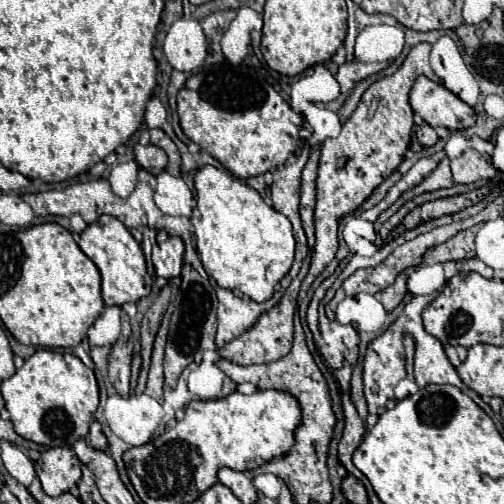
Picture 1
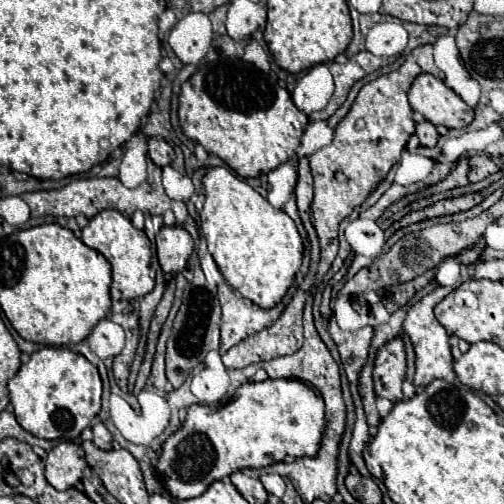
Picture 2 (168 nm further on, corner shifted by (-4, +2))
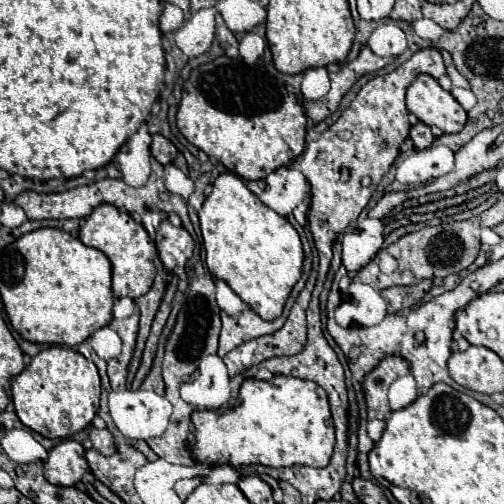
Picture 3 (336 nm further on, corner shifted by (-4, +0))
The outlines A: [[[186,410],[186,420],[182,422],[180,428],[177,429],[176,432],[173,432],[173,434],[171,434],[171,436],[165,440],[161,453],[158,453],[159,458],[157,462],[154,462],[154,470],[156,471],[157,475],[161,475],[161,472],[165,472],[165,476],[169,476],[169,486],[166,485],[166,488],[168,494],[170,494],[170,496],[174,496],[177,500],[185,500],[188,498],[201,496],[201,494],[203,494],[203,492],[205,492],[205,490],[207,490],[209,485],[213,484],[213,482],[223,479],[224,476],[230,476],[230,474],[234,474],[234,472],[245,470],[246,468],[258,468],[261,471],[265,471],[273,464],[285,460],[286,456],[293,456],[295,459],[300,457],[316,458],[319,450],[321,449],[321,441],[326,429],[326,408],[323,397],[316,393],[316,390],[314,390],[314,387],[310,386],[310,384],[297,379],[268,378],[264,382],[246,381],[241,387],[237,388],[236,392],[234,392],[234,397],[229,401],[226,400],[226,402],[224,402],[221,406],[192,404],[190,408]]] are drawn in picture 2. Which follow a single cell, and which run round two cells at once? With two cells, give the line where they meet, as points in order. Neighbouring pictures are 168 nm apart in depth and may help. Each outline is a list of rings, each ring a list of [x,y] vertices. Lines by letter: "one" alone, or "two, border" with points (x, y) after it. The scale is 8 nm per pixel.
A: one

